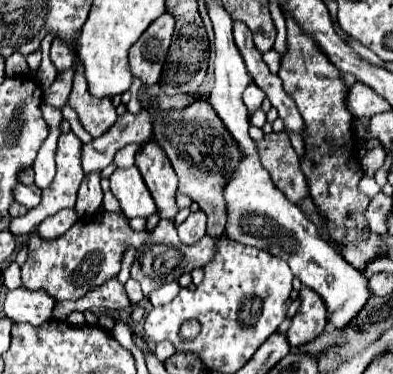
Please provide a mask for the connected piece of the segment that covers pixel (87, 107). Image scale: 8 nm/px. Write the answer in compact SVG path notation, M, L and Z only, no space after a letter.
M76 63L76 75L74 75L74 87L72 87L72 99L70 105L78 113L82 127L92 135L100 137L116 123L116 107L112 101L92 97L88 93L88 87L84 85L84 73L80 73L80 63Z

